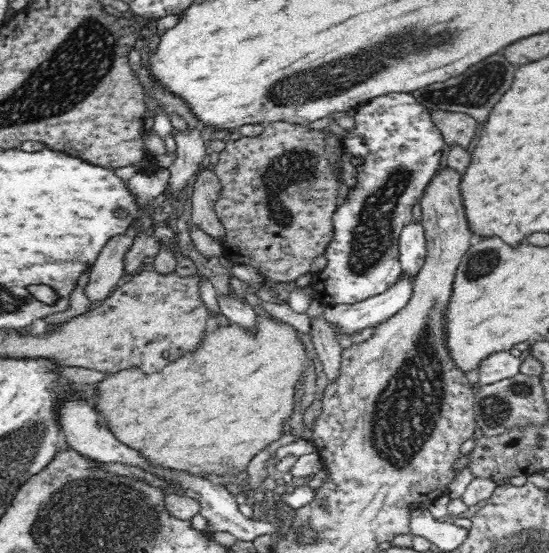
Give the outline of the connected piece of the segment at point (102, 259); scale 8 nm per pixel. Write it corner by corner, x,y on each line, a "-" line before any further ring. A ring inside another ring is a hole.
124,233
120,236
113,236
108,240
108,244
102,247
100,256
91,266
89,280
84,289
92,303
103,302
118,280
123,277
124,256
133,242
133,235

